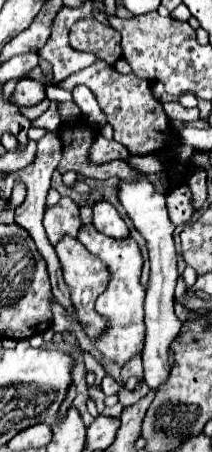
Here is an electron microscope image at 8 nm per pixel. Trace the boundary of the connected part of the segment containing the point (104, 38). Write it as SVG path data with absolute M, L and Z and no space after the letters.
M82 19L70 29L70 45L114 63L120 57L120 33L96 19Z

